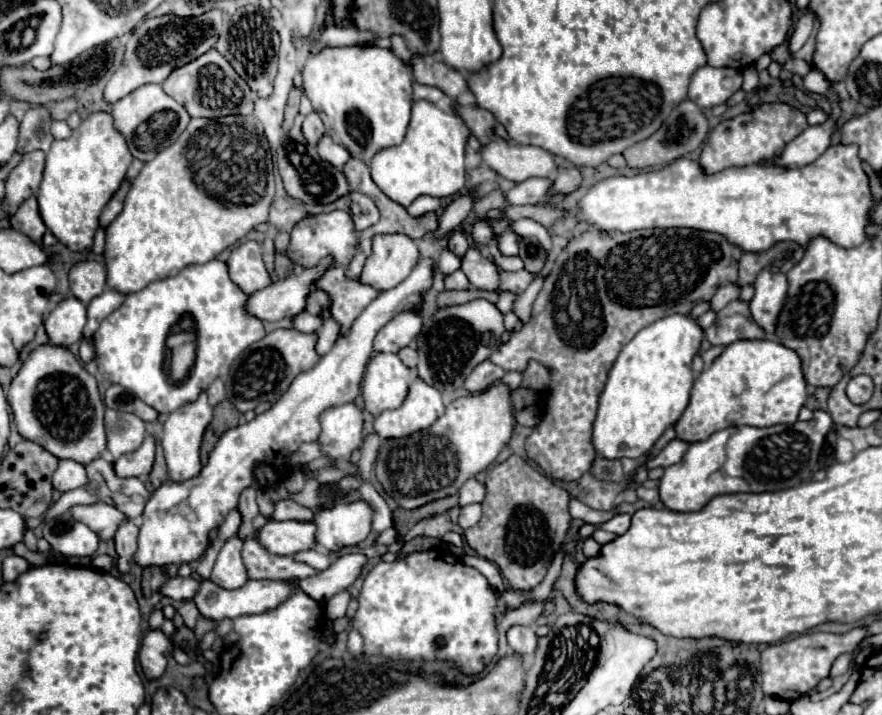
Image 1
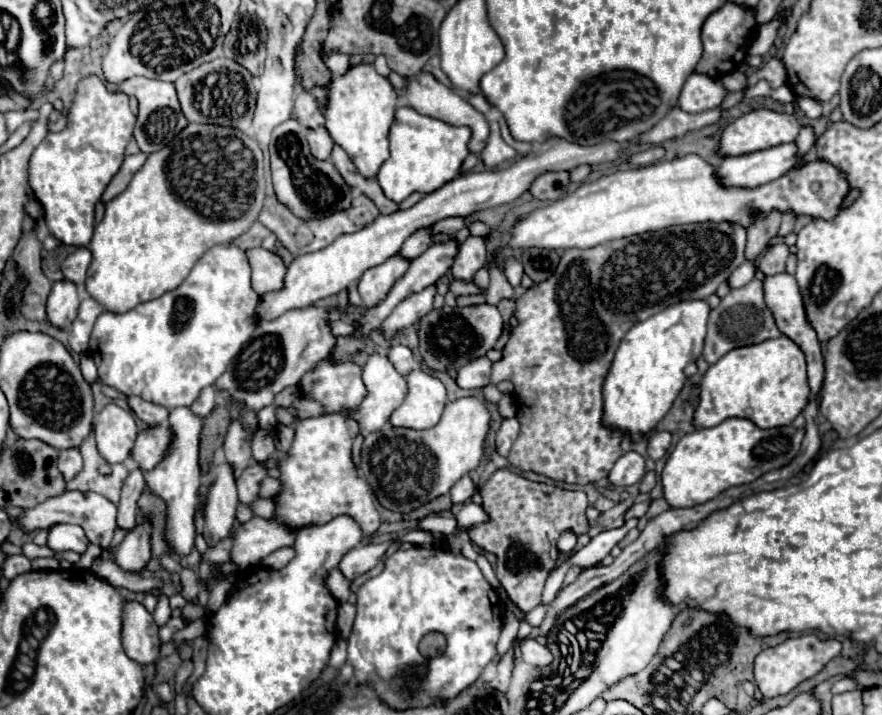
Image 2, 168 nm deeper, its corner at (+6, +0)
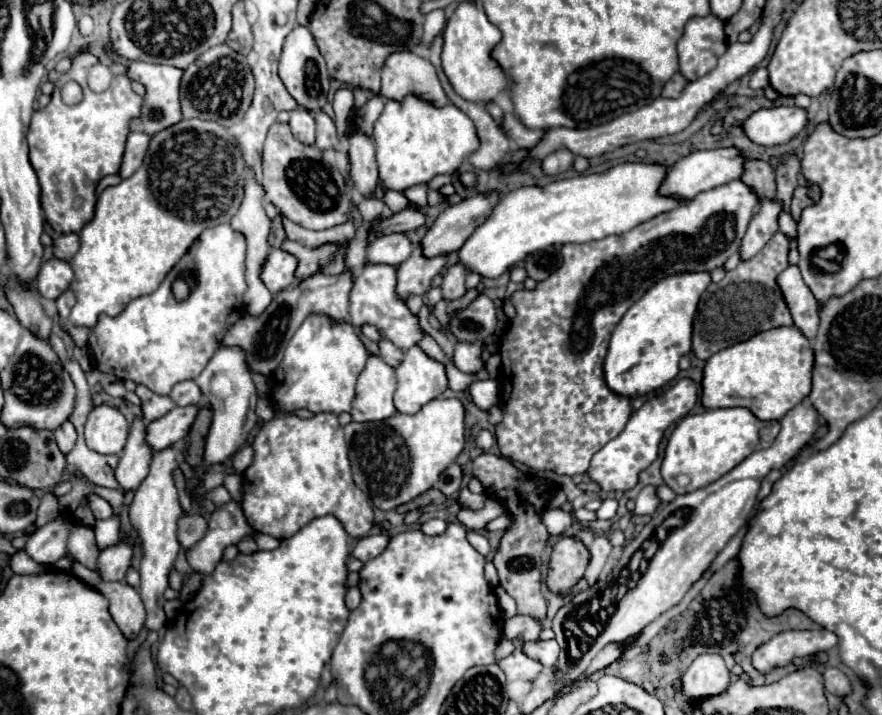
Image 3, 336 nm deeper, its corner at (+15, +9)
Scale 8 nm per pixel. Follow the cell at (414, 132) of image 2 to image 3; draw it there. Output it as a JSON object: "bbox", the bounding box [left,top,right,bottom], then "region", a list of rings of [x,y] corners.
{"bbox":[374,95,478,191],"region":[[[416,95],[404,101],[386,101],[384,111],[374,123],[376,161],[380,185],[392,191],[404,191],[418,183],[428,183],[440,173],[454,173],[460,163],[478,149],[474,123],[454,105],[434,107]]]}

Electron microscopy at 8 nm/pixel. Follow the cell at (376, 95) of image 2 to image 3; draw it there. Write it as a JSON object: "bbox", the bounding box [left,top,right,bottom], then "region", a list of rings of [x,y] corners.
{"bbox":[346,111,378,195],"region":[[[352,111],[346,127],[348,139],[348,159],[350,177],[360,195],[370,195],[378,185],[378,165],[376,165],[376,143],[374,137],[362,131],[360,111]]]}

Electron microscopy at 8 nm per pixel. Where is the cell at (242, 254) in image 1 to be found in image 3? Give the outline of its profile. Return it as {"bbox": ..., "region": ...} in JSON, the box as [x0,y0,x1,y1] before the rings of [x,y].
{"bbox":[260,249,296,293],"region":[[[272,249],[268,253],[268,259],[262,265],[260,279],[268,287],[270,293],[282,291],[294,283],[294,269],[296,269],[296,257],[282,251]]]}

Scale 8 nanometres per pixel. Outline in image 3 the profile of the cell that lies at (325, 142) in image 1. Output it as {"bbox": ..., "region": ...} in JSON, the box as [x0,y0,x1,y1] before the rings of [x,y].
{"bbox":[290,109,316,145],"region":[[[294,109],[290,111],[290,127],[292,133],[304,143],[304,145],[314,145],[316,139],[316,123],[310,111],[306,109]]]}

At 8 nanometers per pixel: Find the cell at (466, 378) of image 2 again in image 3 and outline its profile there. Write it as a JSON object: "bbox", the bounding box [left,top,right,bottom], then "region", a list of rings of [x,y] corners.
{"bbox":[452,343,484,373],"region":[[[458,343],[454,347],[452,361],[462,373],[478,373],[484,367],[482,349],[478,345],[472,345],[472,343]]]}

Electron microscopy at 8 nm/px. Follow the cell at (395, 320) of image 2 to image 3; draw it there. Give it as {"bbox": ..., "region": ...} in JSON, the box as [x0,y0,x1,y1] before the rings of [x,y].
{"bbox":[396,245,448,301],"region":[[[420,245],[414,247],[414,253],[398,267],[398,285],[396,293],[402,301],[408,301],[412,295],[426,295],[430,289],[430,279],[440,273],[448,257],[426,259],[420,255]]]}

